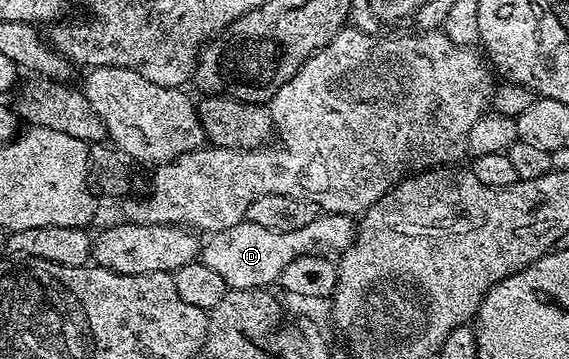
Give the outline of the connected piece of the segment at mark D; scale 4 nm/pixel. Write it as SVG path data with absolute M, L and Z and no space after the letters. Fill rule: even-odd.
M321 212L314 220L310 220L310 224L306 224L306 228L298 228L298 232L274 232L245 220L234 224L234 228L222 228L208 234L200 247L199 261L205 262L214 272L219 272L230 290L259 290L279 283L286 264L298 256L343 254L350 248L357 233L357 223L350 214Z

